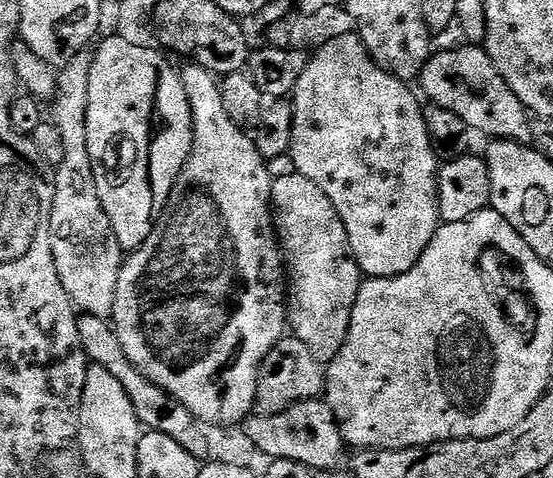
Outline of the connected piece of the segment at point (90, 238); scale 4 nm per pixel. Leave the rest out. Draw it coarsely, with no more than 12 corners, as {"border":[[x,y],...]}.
{"border":[[92,54],[60,68],[51,253],[74,308],[109,319],[123,252],[87,153]]}

